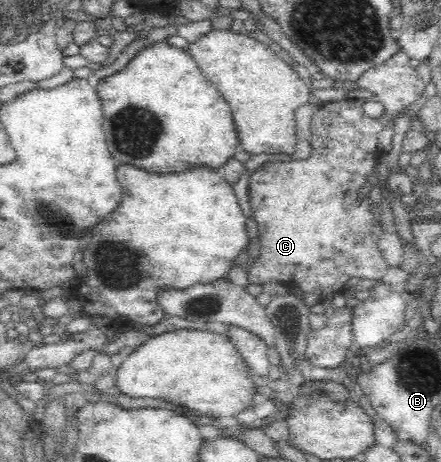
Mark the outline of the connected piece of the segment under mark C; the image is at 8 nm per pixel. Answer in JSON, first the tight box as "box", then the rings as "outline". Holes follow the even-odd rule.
{"box":[246,51,425,305],"outline":[[[401,51],[390,60],[377,67],[368,69],[356,81],[359,89],[367,89],[373,95],[367,99],[343,99],[323,104],[310,121],[310,155],[299,160],[280,162],[271,159],[253,171],[247,185],[247,195],[252,209],[252,215],[259,227],[258,240],[260,254],[246,267],[249,283],[263,285],[265,282],[277,280],[285,283],[290,291],[303,292],[303,301],[309,305],[321,299],[333,299],[341,294],[347,281],[351,279],[369,279],[379,281],[387,269],[388,263],[379,250],[379,237],[383,235],[382,218],[373,215],[373,209],[381,207],[381,194],[378,190],[364,198],[359,198],[359,189],[364,187],[377,167],[382,150],[377,142],[377,135],[389,125],[405,107],[415,103],[425,94],[425,85],[410,64],[409,56]],[[366,101],[377,101],[383,105],[383,115],[373,119],[365,114],[363,105]]]}

